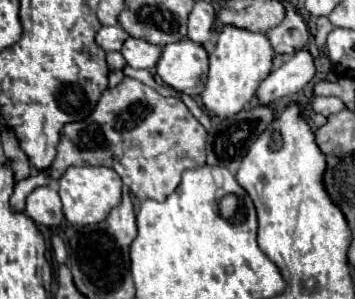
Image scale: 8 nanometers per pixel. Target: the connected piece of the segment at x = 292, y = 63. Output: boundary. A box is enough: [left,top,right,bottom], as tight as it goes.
[256,49,316,105]

